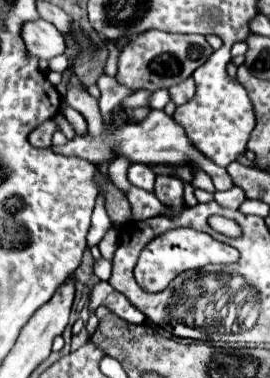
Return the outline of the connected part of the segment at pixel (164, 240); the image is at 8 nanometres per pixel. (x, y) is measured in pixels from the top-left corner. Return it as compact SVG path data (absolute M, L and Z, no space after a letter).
M173 229L159 237L155 237L143 251L135 265L135 279L141 289L149 293L163 291L179 273L189 269L201 269L205 265L229 264L239 259L239 252L234 247L213 239L209 233L201 233L195 229Z

